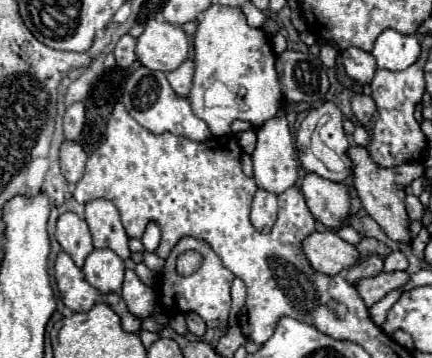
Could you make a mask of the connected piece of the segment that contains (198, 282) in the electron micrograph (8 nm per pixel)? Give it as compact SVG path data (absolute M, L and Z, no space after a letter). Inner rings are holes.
M181 237L177 241L177 245L171 249L169 257L165 259L163 271L161 271L161 289L159 292L159 303L167 310L173 309L177 313L197 313L207 327L211 329L225 329L227 327L227 317L229 317L229 309L231 309L231 283L233 283L235 275L221 263L221 259L217 257L217 253L209 247L207 241L203 239L195 239L195 237ZM195 249L203 255L203 265L199 267L199 271L195 271L189 277L181 277L175 273L175 259L179 253Z

